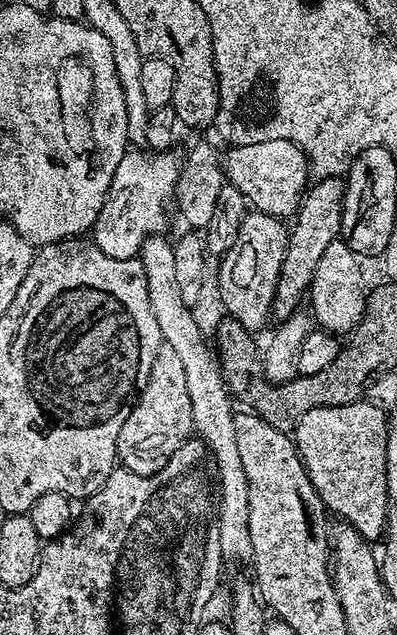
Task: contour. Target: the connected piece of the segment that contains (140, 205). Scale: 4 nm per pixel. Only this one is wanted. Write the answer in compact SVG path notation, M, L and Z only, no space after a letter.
M129 149L113 173L113 181L107 190L101 213L93 228L93 241L105 257L133 259L138 256L143 242L150 235L164 234L167 227L167 210L172 210L175 201L175 186L179 180L180 160L171 153L140 153Z

